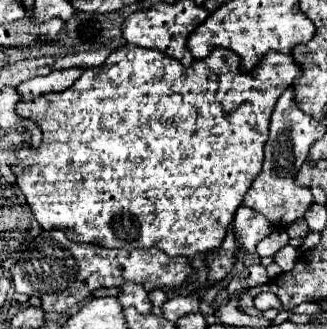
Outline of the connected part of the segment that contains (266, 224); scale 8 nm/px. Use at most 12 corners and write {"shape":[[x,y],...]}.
{"shape":[[240,206],[234,216],[242,252],[256,252],[256,244],[274,226],[256,210]]}

